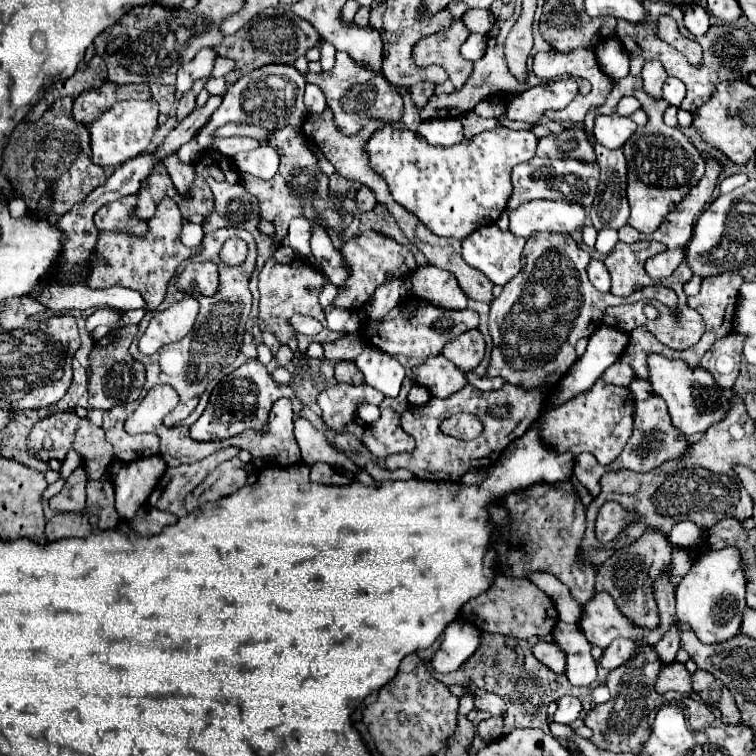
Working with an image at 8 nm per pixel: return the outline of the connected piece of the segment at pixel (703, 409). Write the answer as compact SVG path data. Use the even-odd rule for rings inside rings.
M658 353L648 355L648 383L654 389L656 395L660 395L666 405L668 413L676 425L676 429L684 435L694 435L694 433L704 433L708 427L712 427L718 419L724 419L726 413L730 411L730 391L722 391L718 387L716 379L706 371L702 365L686 365L686 361L678 359L666 359Z

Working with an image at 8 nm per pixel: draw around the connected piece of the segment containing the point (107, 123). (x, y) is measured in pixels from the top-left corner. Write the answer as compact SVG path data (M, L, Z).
M154 99L148 101L118 101L106 113L102 113L94 123L88 125L90 145L92 145L92 161L102 167L118 167L128 159L138 157L146 151L154 131L158 127L158 103Z

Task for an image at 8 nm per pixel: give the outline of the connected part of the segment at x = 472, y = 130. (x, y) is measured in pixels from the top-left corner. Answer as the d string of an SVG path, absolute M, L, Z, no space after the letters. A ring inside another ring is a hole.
M468 111L464 117L460 117L462 125L464 125L464 137L470 139L478 133L484 133L484 131L492 131L496 127L500 127L500 123L496 119L482 119L478 117L474 111Z

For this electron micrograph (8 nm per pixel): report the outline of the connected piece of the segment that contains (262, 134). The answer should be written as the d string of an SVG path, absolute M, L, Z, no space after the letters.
M230 123L220 127L214 137L252 137L252 139L260 139L260 141L268 141L270 139L270 131L264 131L258 125L250 125L250 123Z

